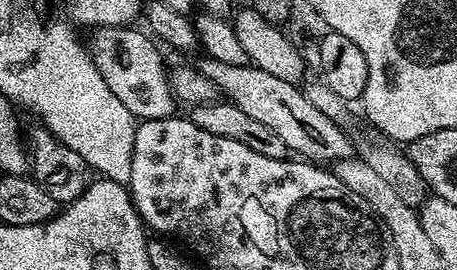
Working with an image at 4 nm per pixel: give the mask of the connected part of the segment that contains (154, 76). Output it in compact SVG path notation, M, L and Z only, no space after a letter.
M126 25L92 28L89 40L91 62L97 71L101 71L101 79L109 83L109 91L113 91L137 119L152 121L176 116L177 102L171 93L168 66L163 66L163 57L159 54L160 46L142 28L135 28Z

